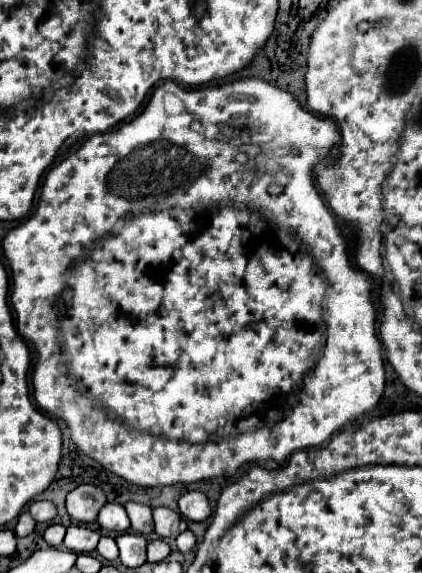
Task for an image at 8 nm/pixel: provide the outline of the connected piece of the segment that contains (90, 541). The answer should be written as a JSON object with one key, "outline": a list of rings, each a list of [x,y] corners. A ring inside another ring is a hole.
{"outline":[[[70,525],[64,537],[64,547],[76,553],[90,553],[96,549],[100,541],[100,533],[92,531],[88,527],[80,527],[80,525]]]}

